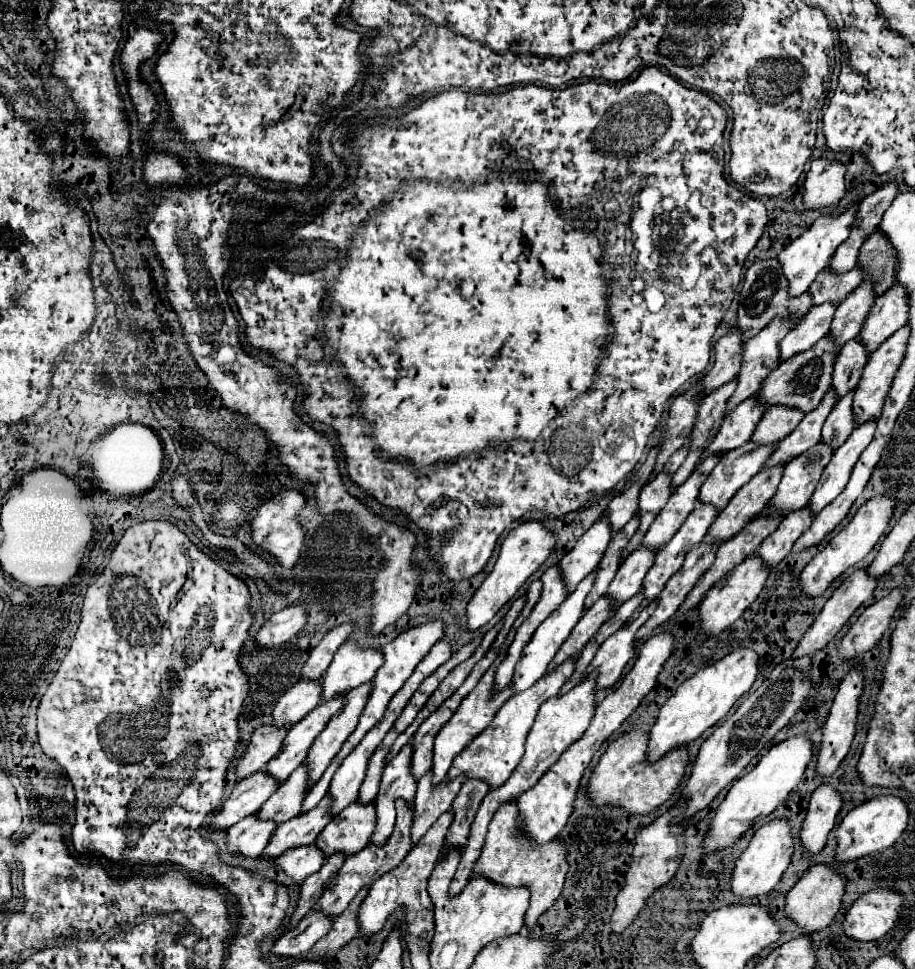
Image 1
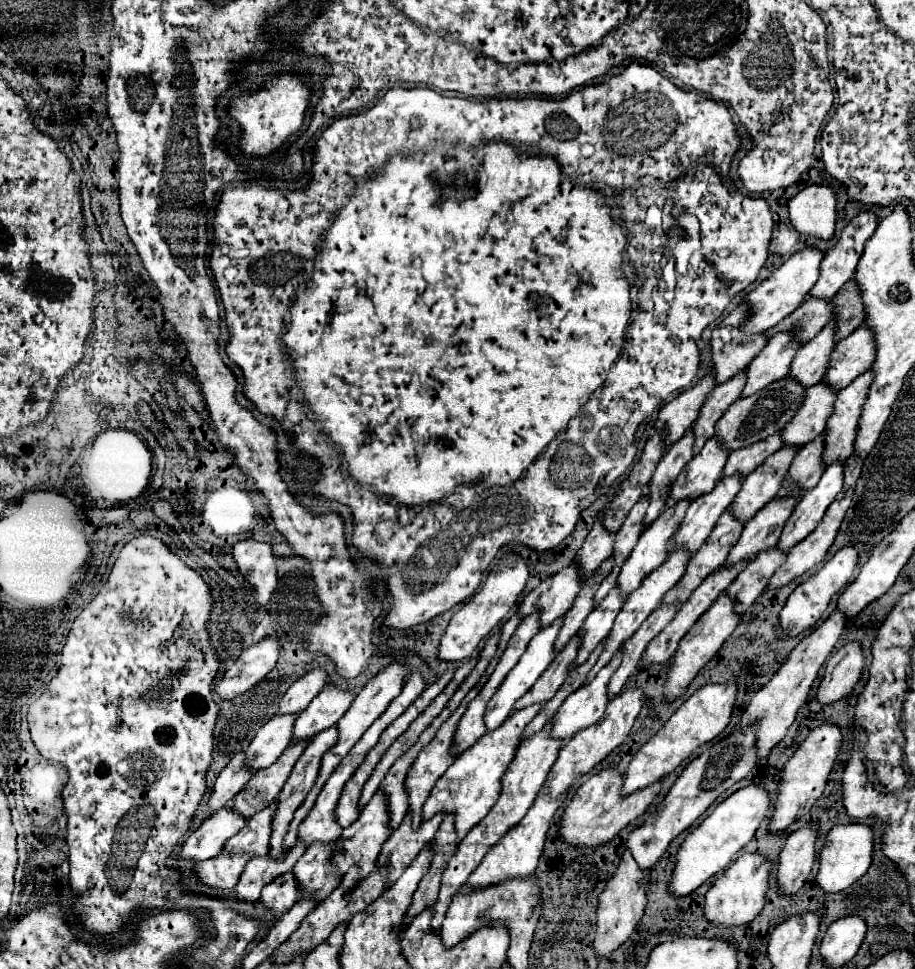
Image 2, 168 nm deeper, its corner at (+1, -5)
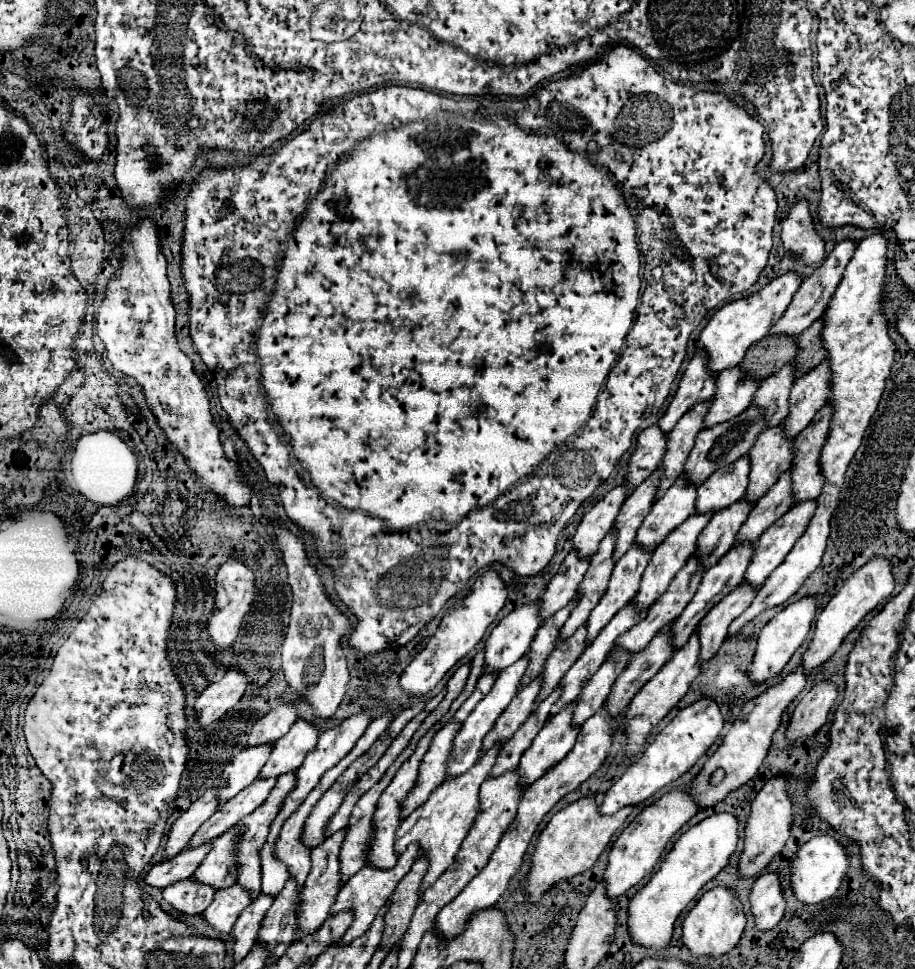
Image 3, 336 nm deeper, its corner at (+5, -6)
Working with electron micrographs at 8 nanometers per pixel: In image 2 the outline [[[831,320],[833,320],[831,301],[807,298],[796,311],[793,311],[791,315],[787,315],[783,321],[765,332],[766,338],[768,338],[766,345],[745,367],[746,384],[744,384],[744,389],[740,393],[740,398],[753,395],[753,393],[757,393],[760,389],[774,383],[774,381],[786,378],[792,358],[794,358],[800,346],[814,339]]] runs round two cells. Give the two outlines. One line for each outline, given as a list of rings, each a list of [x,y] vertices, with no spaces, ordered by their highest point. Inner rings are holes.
[[[807,298],[800,307],[787,315],[768,332],[766,338],[781,332],[795,332],[796,342],[809,343],[824,327],[833,320],[833,305],[825,299]]]
[[[781,332],[768,338],[766,345],[745,367],[744,389],[740,398],[746,398],[767,385],[788,376],[790,363],[800,349],[795,332]]]

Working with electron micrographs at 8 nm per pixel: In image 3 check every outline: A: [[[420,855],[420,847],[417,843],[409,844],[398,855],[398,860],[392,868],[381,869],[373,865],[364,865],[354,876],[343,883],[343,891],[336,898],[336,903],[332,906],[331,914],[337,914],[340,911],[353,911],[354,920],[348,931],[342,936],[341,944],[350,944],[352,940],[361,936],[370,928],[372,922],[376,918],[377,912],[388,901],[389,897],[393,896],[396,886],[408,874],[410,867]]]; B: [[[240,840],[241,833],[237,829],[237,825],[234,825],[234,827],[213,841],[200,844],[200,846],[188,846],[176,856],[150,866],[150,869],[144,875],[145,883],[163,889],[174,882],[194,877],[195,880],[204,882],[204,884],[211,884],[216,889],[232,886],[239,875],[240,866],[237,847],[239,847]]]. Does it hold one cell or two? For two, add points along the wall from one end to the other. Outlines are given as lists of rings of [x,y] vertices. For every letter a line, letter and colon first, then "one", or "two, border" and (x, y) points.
A: one
B: two, border (213, 841), (211, 847), (193, 872), (193, 876)

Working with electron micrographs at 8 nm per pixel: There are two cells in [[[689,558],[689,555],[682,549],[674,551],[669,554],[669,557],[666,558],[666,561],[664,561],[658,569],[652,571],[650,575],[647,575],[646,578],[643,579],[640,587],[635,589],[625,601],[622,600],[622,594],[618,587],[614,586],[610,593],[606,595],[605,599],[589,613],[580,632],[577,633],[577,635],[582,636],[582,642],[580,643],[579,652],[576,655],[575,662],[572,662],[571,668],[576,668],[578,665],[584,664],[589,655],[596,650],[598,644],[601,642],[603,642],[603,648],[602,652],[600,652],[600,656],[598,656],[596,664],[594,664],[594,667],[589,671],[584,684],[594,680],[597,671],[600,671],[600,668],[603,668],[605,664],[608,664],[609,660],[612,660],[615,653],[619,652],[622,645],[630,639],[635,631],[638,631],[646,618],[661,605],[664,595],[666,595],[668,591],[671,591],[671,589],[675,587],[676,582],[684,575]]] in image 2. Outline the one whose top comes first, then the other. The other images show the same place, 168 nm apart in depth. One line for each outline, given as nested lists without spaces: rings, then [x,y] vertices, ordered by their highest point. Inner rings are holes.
[[[678,549],[669,554],[666,561],[664,561],[658,569],[652,571],[650,575],[647,575],[640,584],[640,587],[635,589],[635,591],[627,597],[622,604],[622,609],[620,609],[618,616],[614,620],[611,631],[608,632],[607,637],[603,640],[602,652],[600,652],[600,656],[598,656],[594,667],[592,667],[591,671],[589,671],[584,684],[590,683],[594,680],[594,677],[597,675],[597,671],[600,671],[600,668],[603,668],[605,664],[608,664],[609,660],[612,660],[615,653],[619,652],[622,645],[630,639],[635,631],[638,631],[639,627],[642,626],[642,623],[644,623],[646,618],[649,617],[649,615],[651,615],[651,613],[655,611],[659,605],[661,605],[664,595],[666,595],[668,591],[671,591],[671,589],[675,587],[676,582],[678,582],[682,575],[684,575],[689,558],[689,555],[682,549]]]
[[[614,586],[605,599],[589,613],[580,632],[577,633],[577,635],[582,636],[582,642],[571,668],[584,664],[589,655],[596,650],[598,644],[605,640],[608,632],[612,629],[614,620],[618,616],[620,609],[622,609],[623,602],[620,590],[617,586]]]

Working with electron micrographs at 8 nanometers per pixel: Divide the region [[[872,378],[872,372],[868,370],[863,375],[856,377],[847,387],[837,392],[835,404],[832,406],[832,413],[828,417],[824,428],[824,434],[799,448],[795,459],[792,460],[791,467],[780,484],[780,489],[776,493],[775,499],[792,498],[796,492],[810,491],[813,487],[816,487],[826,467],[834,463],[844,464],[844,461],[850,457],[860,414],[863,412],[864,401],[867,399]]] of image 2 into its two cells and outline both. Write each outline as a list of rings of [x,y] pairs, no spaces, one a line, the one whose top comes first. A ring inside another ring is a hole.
[[[868,370],[837,392],[824,428],[824,468],[834,463],[844,464],[852,454],[857,425],[872,378],[872,372]]]
[[[824,434],[800,447],[780,484],[775,499],[792,498],[796,492],[803,493],[816,487],[825,471],[823,451]]]

